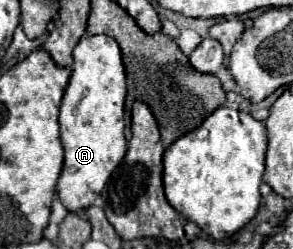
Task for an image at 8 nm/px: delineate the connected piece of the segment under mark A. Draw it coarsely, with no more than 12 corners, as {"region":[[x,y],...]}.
{"region":[[82,36],[60,104],[70,212],[128,150],[118,42]]}

